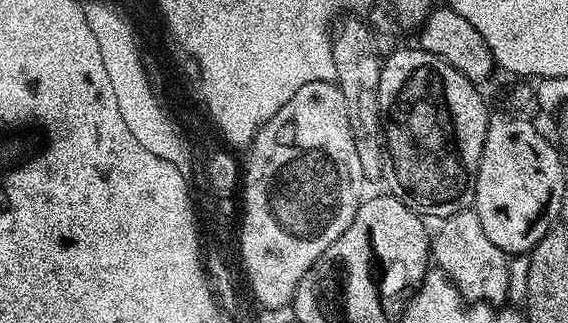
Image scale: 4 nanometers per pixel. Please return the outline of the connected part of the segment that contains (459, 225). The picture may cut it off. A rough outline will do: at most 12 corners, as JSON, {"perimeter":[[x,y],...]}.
{"perimeter":[[476,210],[449,215],[432,262],[469,303],[504,304],[510,260]]}

